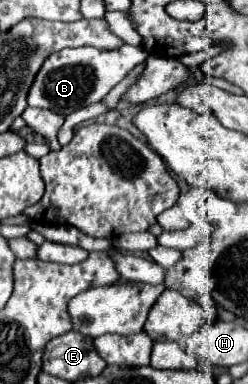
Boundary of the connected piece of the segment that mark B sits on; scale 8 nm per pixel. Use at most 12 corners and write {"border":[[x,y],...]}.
{"border":[[53,52],[27,104],[67,116],[99,102],[149,54]]}

